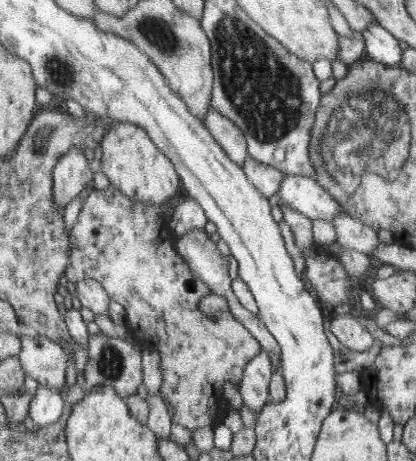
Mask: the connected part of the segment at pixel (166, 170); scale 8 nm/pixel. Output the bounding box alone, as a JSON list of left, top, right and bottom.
[100,121,180,204]

